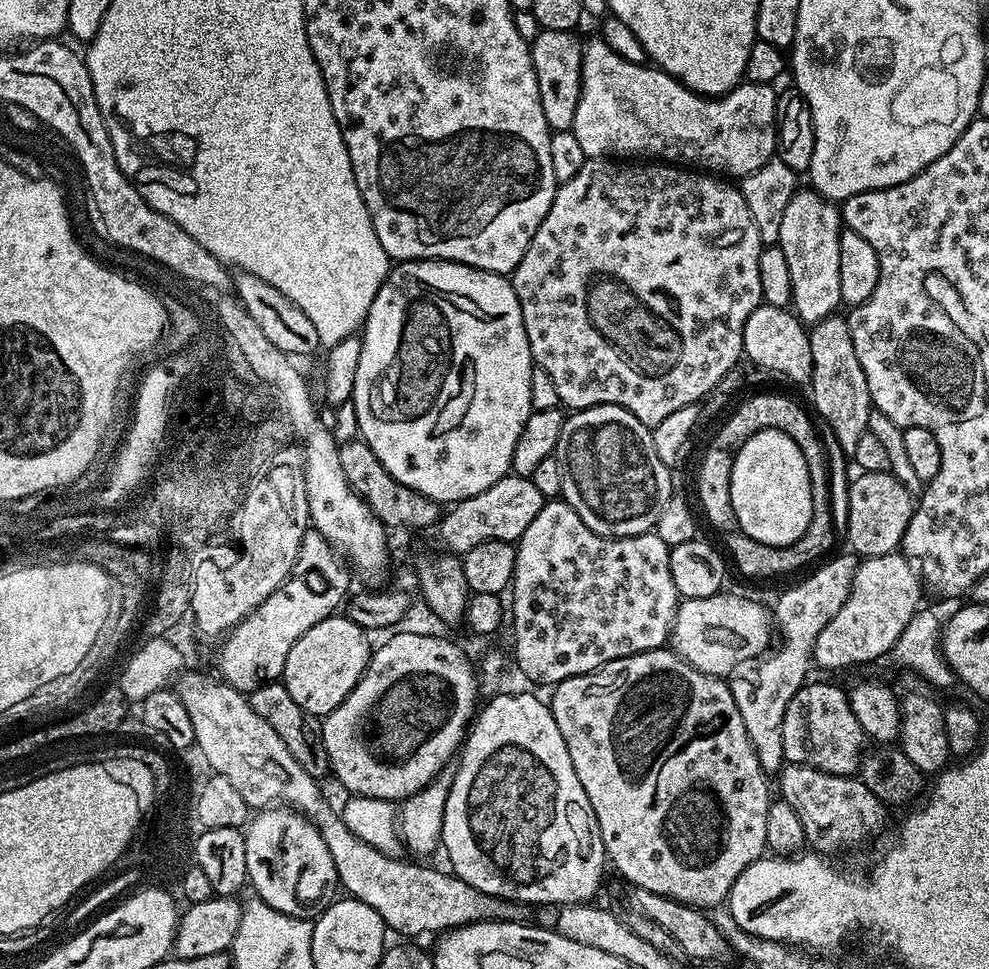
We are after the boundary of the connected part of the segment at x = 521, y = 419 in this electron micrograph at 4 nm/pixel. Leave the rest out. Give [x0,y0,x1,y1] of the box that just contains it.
[350,260,534,506]

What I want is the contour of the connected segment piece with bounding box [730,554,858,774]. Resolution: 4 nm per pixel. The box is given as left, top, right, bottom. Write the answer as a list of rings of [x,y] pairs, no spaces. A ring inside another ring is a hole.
[[[847,555],[836,556],[829,564],[826,564],[827,562],[821,563],[819,565],[821,568],[817,572],[810,573],[801,584],[796,584],[781,594],[780,601],[776,604],[776,612],[774,608],[774,624],[779,635],[780,632],[784,635],[784,645],[781,648],[773,647],[755,665],[755,667],[757,666],[756,680],[733,679],[731,681],[730,687],[734,694],[734,702],[738,702],[738,714],[742,714],[742,723],[746,725],[746,734],[758,754],[758,762],[765,774],[779,773],[786,763],[782,746],[782,718],[786,714],[786,706],[790,706],[794,694],[798,694],[798,690],[804,687],[809,679],[807,664],[810,664],[812,660],[812,647],[816,645],[818,634],[822,634],[822,626],[826,626],[826,622],[830,622],[830,618],[834,618],[834,614],[838,614],[838,610],[842,610],[852,589],[852,580],[856,576],[858,560],[855,555]]]

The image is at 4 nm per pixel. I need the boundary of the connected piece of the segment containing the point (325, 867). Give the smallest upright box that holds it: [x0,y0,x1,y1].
[244,806,337,918]

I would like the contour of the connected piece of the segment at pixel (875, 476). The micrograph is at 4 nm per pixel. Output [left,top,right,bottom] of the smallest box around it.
[848,472,914,557]

